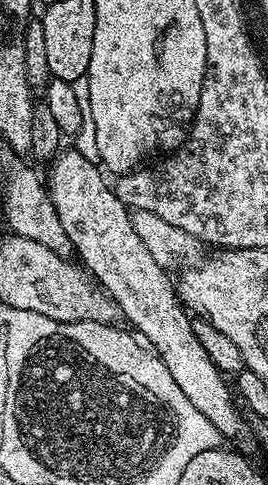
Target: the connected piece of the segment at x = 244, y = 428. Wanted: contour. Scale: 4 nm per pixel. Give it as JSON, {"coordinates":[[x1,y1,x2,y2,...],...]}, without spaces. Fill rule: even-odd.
{"coordinates":[[76,147,65,151,58,152,48,166,47,190,51,203,55,203,55,215,59,215,59,223,63,223,67,239,71,239,74,254,78,258,81,256,80,264,120,307,122,318,130,321,128,324,160,357,167,371,171,371,171,379,179,383,179,391,183,391,194,407,215,423,222,438,238,446,247,444,249,425,245,422,246,414,239,408,230,382,229,385,225,382,228,381,226,374,220,373,215,363,211,363,207,351,203,351,203,343,199,343,195,335,193,321,177,297,170,274,151,259,147,247,143,247,139,235,135,235,130,210,117,198,116,188,105,182,106,174]]}

